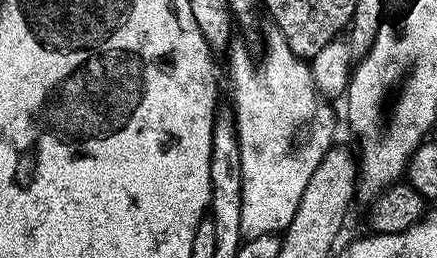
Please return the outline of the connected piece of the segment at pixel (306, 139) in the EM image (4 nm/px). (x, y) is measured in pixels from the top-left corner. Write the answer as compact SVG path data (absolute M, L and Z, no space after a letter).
M269 31L268 45L264 48L264 61L260 64L260 72L252 65L252 60L246 53L240 52L236 56L236 69L232 72L232 104L234 109L234 119L236 122L236 133L240 139L240 173L242 174L242 230L247 238L258 238L258 234L270 234L271 232L280 234L285 228L290 226L294 214L298 210L298 202L302 198L302 190L306 190L306 182L310 182L314 170L318 170L318 162L334 147L332 140L336 136L336 116L332 113L333 105L325 100L319 92L316 91L314 80L312 78L312 69L309 61L302 60L290 50L286 38L281 32Z

